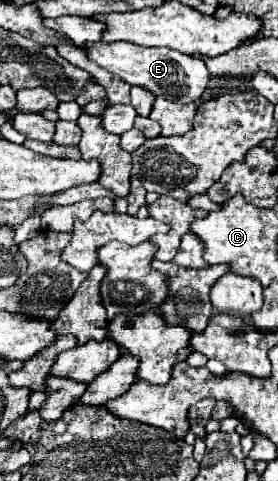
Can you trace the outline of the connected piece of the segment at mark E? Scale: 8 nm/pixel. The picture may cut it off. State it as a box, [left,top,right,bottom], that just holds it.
[84,40,208,102]

